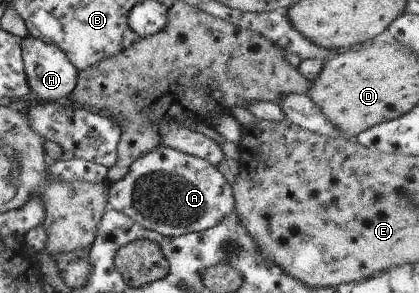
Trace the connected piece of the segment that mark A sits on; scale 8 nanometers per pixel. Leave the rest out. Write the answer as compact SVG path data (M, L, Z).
M160 145L137 158L123 178L107 184L106 207L166 238L199 233L222 222L233 210L232 186L207 160Z

